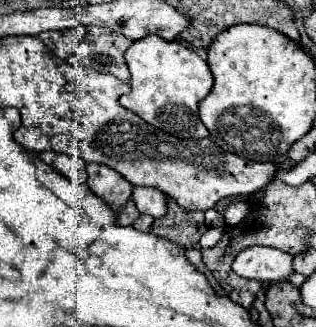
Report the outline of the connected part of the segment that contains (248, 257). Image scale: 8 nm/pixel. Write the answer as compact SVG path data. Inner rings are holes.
M246 247L242 249L234 261L232 271L246 279L256 281L284 281L288 279L292 269L292 255L272 247Z

